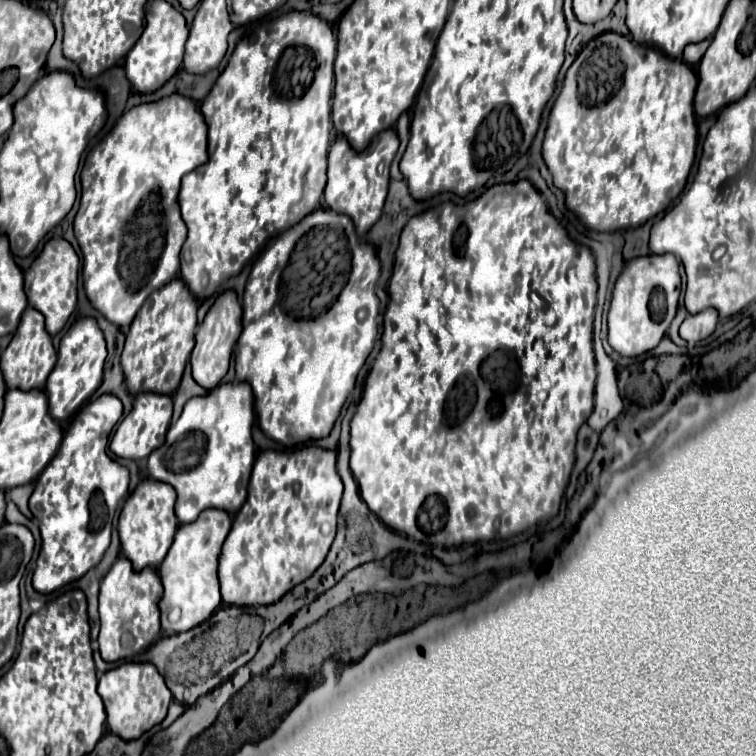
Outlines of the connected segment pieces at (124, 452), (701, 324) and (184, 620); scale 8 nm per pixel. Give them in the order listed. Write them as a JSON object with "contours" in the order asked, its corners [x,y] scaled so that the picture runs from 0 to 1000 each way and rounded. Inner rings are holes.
{"contours":[[[[185,519],[177,526],[175,545],[156,561],[146,585],[146,595],[159,606],[172,606],[172,608],[193,606],[201,595],[217,587],[225,553],[228,553],[228,524],[214,524],[206,519]]],[[[934,407],[923,415],[910,415],[899,431],[899,444],[907,452],[923,452],[937,447],[950,426],[950,413],[944,407]]],[[[288,672],[270,675],[262,683],[262,688],[251,693],[238,693],[230,709],[230,717],[225,722],[225,730],[209,749],[209,762],[217,775],[217,788],[209,796],[212,810],[214,810],[217,839],[233,839],[233,836],[243,836],[243,833],[262,828],[265,823],[278,817],[278,812],[286,810],[288,802],[294,799],[286,751],[288,751],[288,733],[291,733],[296,712],[304,704],[304,696],[307,696],[304,680]],[[228,802],[238,802],[241,807],[241,815],[235,823],[222,820],[222,807]]]]}

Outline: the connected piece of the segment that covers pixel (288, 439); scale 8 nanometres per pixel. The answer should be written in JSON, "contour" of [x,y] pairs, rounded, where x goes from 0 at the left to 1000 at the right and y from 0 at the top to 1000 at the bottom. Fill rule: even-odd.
{"contour":[[[421,275],[360,317],[339,344],[323,384],[320,442],[310,460],[312,500],[328,505],[336,516],[347,571],[378,590],[389,590],[437,574],[476,487],[492,466],[501,440],[503,398],[495,389],[495,376],[503,365],[503,347],[497,331],[471,312],[466,291],[439,278]],[[415,299],[455,302],[466,331],[466,360],[437,410],[414,422],[390,422],[366,410],[368,376],[394,315]]]}

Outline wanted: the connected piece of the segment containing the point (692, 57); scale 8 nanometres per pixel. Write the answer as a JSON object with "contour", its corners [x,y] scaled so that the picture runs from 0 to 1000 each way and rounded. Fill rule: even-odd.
{"contour":[[[934,50],[934,53],[929,53],[929,56],[921,56],[921,58],[910,58],[910,61],[905,63],[905,82],[913,85],[913,87],[921,87],[921,85],[926,82],[926,77],[931,74],[937,58],[939,58],[939,50]]]}

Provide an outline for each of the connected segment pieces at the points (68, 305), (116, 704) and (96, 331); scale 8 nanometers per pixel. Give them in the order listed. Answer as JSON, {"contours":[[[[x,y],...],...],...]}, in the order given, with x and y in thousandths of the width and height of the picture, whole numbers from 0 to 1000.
{"contours":[[[[66,315],[32,362],[32,370],[34,370],[32,384],[37,392],[37,402],[58,415],[61,437],[66,442],[79,439],[101,407],[103,354],[106,354],[106,344],[101,331],[93,325],[93,320],[87,320],[85,315]]],[[[167,876],[156,884],[138,889],[130,899],[130,918],[135,921],[143,944],[143,963],[164,979],[185,976],[204,958],[212,958],[228,926],[228,915],[220,910],[217,897],[212,894],[209,884],[204,884],[204,878],[198,876]]],[[[103,421],[82,444],[77,460],[77,479],[61,503],[66,550],[71,550],[71,556],[85,556],[114,534],[114,529],[124,521],[124,516],[135,505],[138,476],[140,476],[140,452],[135,437],[130,434],[130,426],[124,421]]]]}

